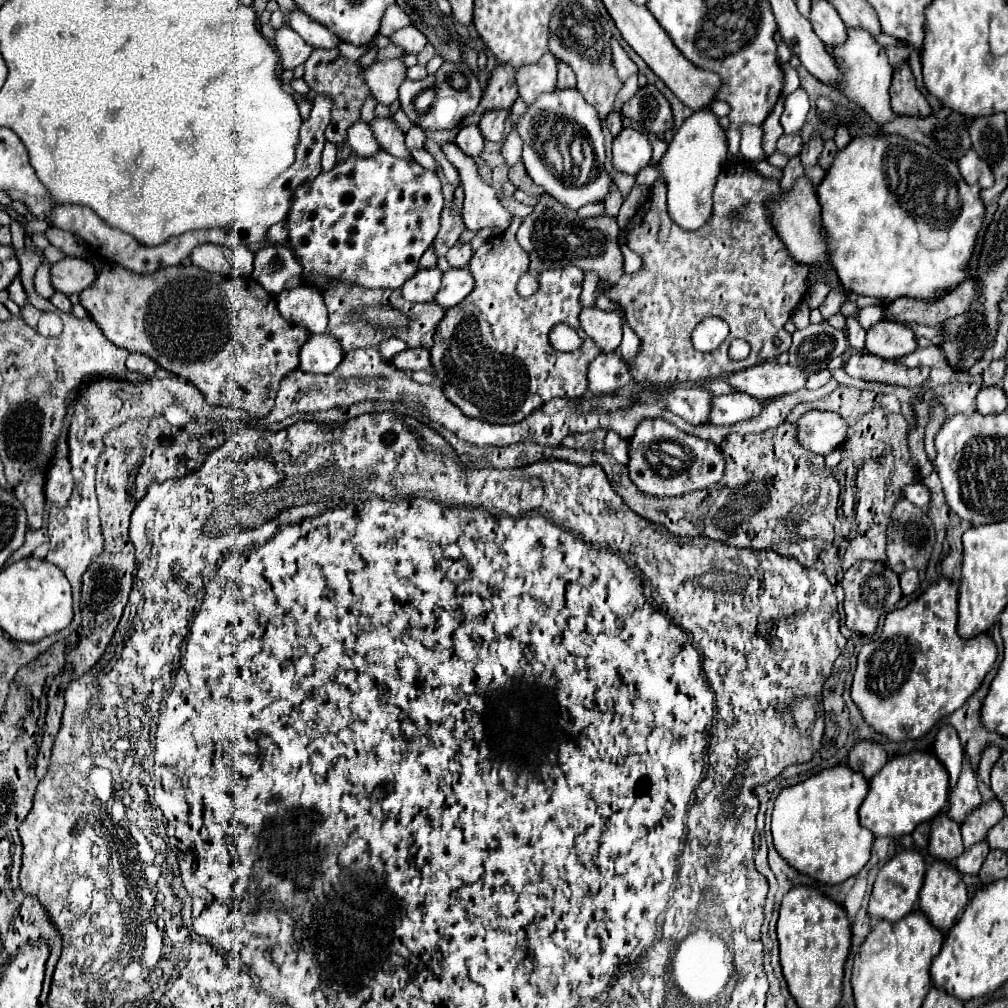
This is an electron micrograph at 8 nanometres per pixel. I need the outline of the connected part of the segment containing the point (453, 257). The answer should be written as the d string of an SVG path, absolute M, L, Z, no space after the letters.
M456 242L456 244L448 250L448 254L446 254L446 260L450 262L452 268L466 268L468 262L470 262L470 258L472 258L472 248L470 248L468 242L466 242L466 244Z

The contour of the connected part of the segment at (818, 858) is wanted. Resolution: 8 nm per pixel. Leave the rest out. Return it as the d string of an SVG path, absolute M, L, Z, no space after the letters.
M834 766L820 774L784 788L772 810L772 838L778 854L798 872L824 884L840 884L856 876L870 858L872 832L858 824L858 808L868 792L862 772Z

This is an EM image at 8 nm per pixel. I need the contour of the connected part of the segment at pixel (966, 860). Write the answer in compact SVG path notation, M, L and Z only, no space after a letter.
M986 840L976 842L974 846L966 848L966 850L960 854L960 858L956 860L956 868L958 868L962 874L978 874L978 870L980 870L980 866L982 866L982 862L986 860L988 852L990 852L990 846L988 846Z

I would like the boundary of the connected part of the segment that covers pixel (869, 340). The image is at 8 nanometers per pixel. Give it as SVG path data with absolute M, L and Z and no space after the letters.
M878 322L866 330L866 350L874 356L896 358L916 348L914 334L898 322Z

